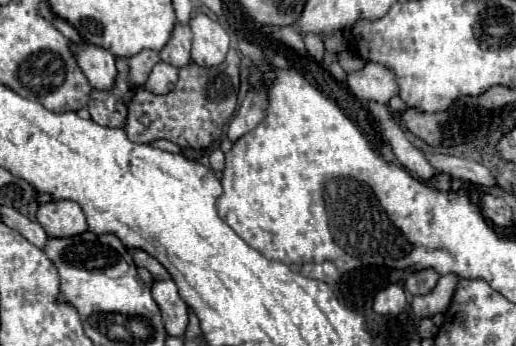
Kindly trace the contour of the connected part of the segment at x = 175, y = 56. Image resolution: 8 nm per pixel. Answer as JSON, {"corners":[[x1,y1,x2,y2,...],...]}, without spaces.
{"corners":[[176,23,170,35,170,41,160,51,160,59,166,63,172,63,174,67,186,67,190,63,190,49,192,49,190,25]]}

